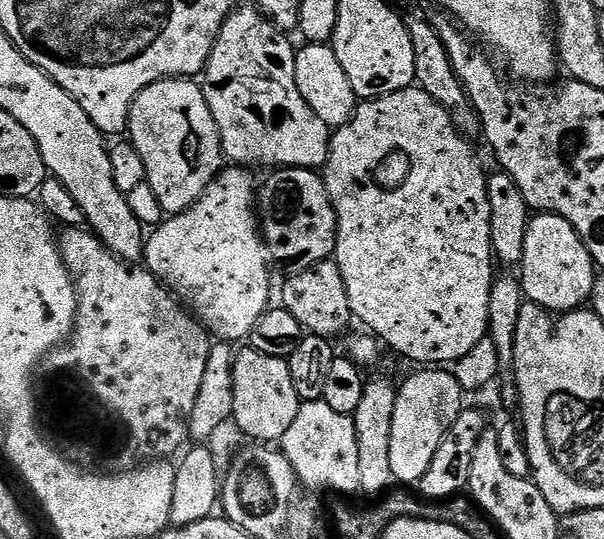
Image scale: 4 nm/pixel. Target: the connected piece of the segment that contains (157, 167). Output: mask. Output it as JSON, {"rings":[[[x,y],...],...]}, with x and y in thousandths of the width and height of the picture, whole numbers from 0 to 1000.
{"rings":[[[320,145],[267,147],[245,158],[215,197],[212,262],[238,299],[242,340],[276,401],[310,391],[371,310],[368,256],[333,160]]]}

